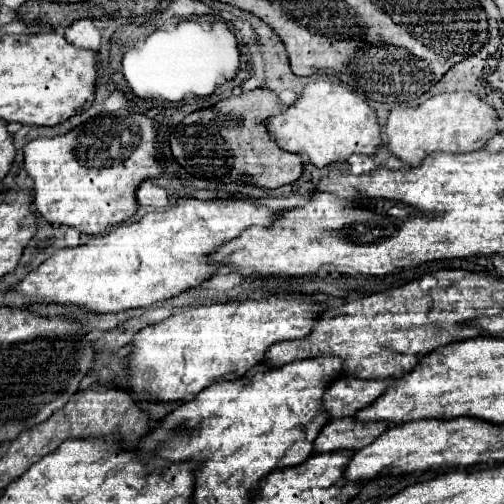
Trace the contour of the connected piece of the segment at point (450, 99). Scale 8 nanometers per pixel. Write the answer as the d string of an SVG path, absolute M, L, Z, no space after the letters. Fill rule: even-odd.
M453 92L453 94L439 94L429 98L427 102L423 102L417 108L395 108L391 110L387 124L383 128L383 138L387 140L387 148L401 158L403 162L407 162L409 166L421 166L421 162L425 160L425 156L433 154L433 152L473 152L473 150L481 150L485 148L487 140L491 140L493 136L499 134L499 126L497 126L499 114L497 110L487 104L483 98L479 98L477 94L471 92Z

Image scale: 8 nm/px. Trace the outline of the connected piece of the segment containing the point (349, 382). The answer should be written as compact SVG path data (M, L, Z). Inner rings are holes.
M341 376L331 384L325 392L323 404L331 418L353 416L365 406L371 406L375 398L379 398L389 386L393 386L393 378L389 380L359 380L351 376Z

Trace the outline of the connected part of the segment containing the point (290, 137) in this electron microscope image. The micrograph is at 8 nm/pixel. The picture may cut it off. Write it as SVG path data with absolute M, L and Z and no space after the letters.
M327 80L311 82L293 106L275 118L269 118L267 128L271 140L275 140L283 150L309 158L317 168L345 162L351 154L373 156L383 146L375 110L355 92Z

